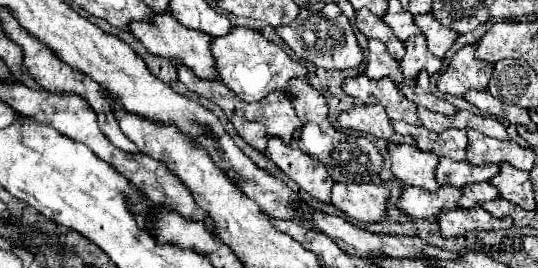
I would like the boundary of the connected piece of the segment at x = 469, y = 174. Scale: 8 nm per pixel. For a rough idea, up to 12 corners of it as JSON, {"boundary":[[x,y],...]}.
{"boundary":[[439,159],[439,185],[463,189],[467,183],[489,181],[497,165]]}

